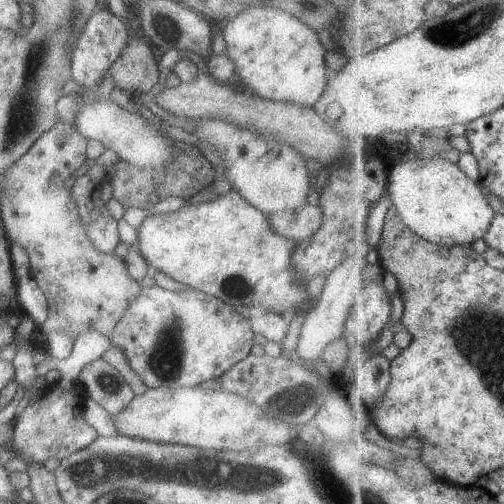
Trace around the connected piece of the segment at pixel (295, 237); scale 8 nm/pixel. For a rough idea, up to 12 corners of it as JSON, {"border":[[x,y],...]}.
{"border":[[318,205],[267,214],[273,232],[296,244],[322,223]]}

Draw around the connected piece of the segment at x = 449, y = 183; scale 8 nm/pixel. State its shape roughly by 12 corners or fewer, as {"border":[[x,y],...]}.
{"border":[[403,158],[389,192],[404,223],[448,247],[495,218],[457,163]]}

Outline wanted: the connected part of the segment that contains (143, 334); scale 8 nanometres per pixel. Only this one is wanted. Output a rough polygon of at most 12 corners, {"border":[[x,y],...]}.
{"border":[[155,284],[108,339],[147,388],[217,380],[249,355],[248,320]]}

